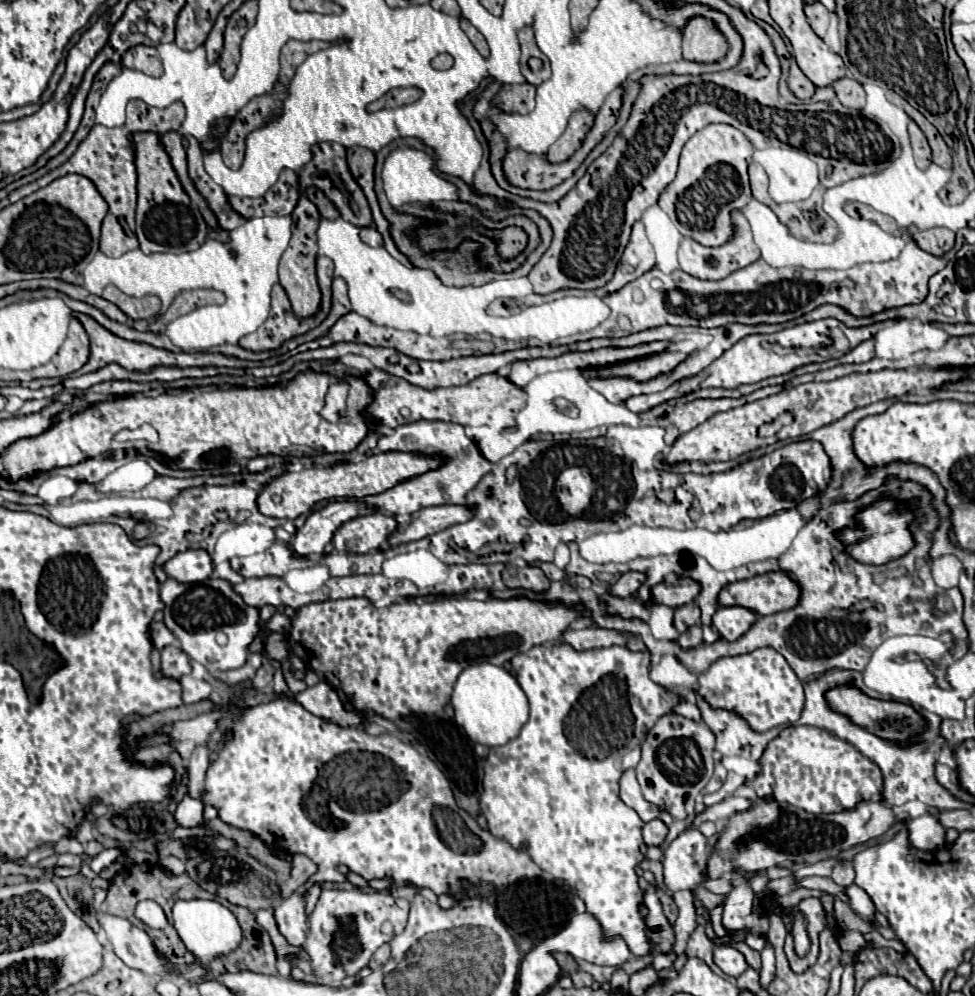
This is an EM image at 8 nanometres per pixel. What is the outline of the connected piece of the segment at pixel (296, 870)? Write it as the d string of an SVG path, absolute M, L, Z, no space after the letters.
M296 854L292 858L292 874L288 880L282 882L282 896L288 898L298 886L302 886L312 874L316 874L316 870L318 866L310 858L306 858L304 854Z

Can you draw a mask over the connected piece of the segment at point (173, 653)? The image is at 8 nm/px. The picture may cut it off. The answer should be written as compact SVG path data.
M166 646L162 650L162 674L172 680L180 680L184 674L190 674L190 658L182 654L176 646Z

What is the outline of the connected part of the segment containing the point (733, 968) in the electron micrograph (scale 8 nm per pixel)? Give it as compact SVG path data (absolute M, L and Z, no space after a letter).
M718 946L718 948L714 948L714 962L716 962L716 966L724 974L734 976L734 978L740 976L748 968L744 956L738 950L730 948L730 946Z

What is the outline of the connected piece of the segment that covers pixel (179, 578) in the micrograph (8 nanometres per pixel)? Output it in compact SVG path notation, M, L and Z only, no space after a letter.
M186 550L164 564L164 572L180 584L198 584L212 574L212 558L206 550Z

